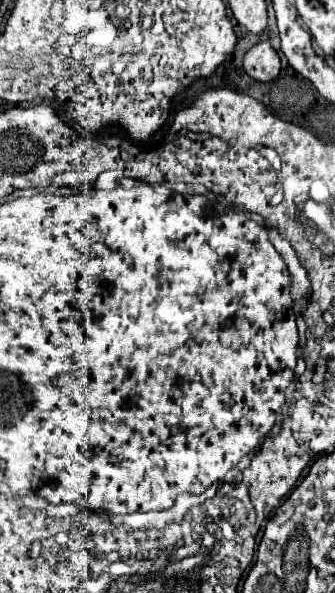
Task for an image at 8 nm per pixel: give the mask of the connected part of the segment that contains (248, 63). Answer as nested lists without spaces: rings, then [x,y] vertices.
[[[259,42],[245,54],[243,68],[257,82],[271,82],[281,72],[279,54],[269,42]]]

